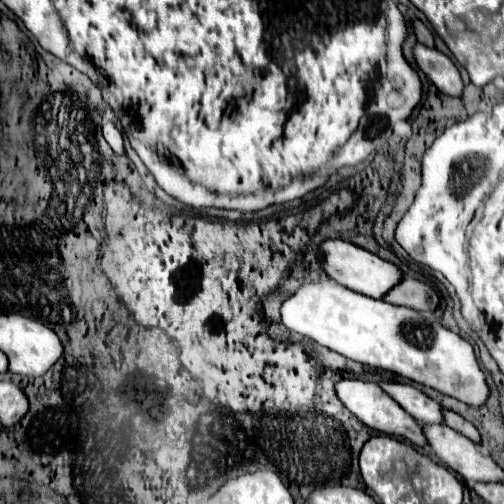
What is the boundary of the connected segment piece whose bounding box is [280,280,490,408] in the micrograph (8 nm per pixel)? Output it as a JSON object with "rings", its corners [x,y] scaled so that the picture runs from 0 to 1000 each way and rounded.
{"rings":[[[639,556],[603,563],[560,603],[556,619],[571,655],[583,655],[702,718],[813,750],[944,810],[956,810],[972,786],[964,742],[944,714],[937,683],[877,643],[869,651],[865,635],[825,615],[706,583],[663,556]]]}

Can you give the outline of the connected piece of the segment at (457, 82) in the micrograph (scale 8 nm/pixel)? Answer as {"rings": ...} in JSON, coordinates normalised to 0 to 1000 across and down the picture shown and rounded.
{"rings":[[[837,87],[821,91],[821,111],[825,111],[825,127],[829,135],[861,163],[861,171],[889,190],[917,190],[921,179],[921,163],[913,155],[909,135],[901,131],[901,123],[881,111],[869,99],[845,95]]]}

